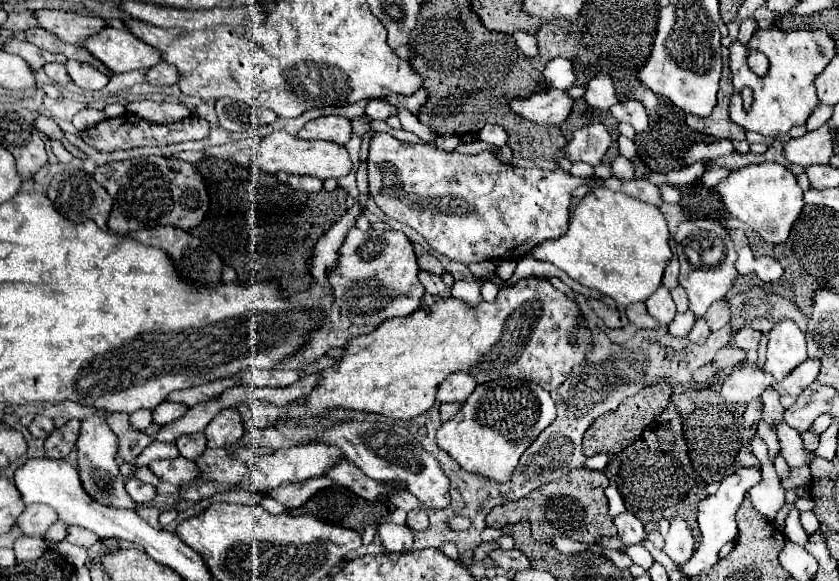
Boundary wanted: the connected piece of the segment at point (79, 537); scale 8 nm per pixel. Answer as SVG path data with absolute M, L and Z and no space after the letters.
M69 526L67 528L67 542L71 544L79 544L79 546L85 546L85 548L91 548L99 538L91 532L87 532L87 528L79 528L79 526Z

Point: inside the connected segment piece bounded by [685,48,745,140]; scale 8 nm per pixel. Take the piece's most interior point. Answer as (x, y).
(719, 124)

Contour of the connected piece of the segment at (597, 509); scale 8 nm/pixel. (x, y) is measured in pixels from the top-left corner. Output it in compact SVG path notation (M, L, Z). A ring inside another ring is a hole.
M589 468L571 470L569 476L565 476L563 480L541 486L539 490L531 492L527 498L511 500L507 504L495 506L487 514L485 522L489 528L503 528L503 526L515 524L519 520L529 520L531 534L537 542L549 544L557 536L569 536L569 538L585 542L585 544L595 544L599 534L603 534L603 536L617 534L617 528L607 514L607 498L605 498L607 486L609 486L609 480L603 472L595 472Z

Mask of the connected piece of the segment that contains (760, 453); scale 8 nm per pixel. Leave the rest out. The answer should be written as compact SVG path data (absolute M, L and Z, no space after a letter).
M757 434L751 441L751 452L761 462L763 480L749 492L749 500L759 514L763 514L767 520L775 520L777 512L785 504L785 490L779 486L779 476L767 454L767 446Z

